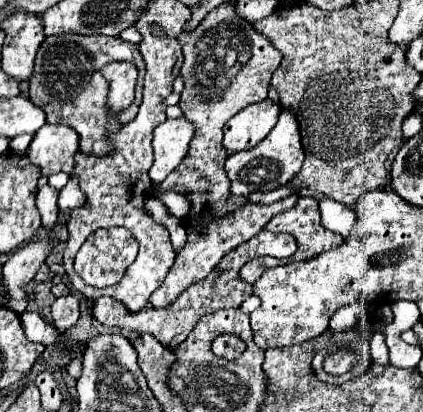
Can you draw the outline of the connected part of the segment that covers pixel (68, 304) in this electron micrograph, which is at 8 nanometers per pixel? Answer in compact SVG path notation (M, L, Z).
M74 295L58 297L52 303L52 319L60 333L68 333L78 321L78 299Z

